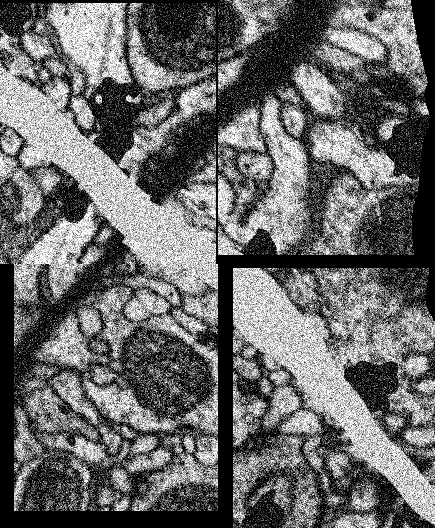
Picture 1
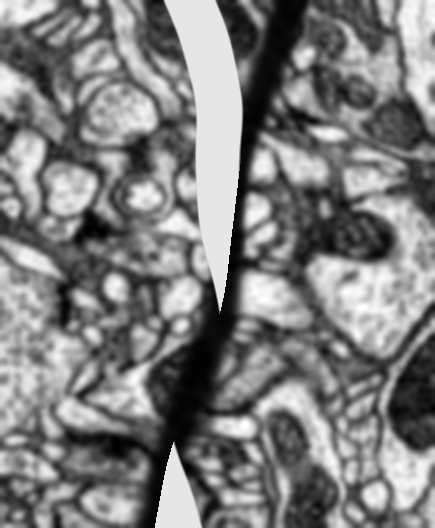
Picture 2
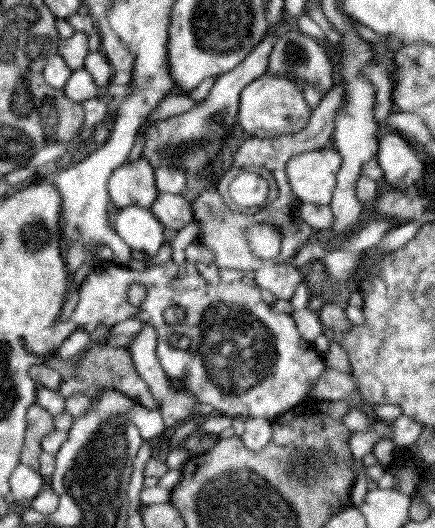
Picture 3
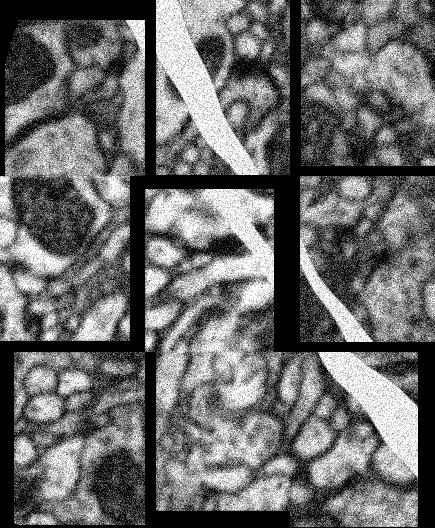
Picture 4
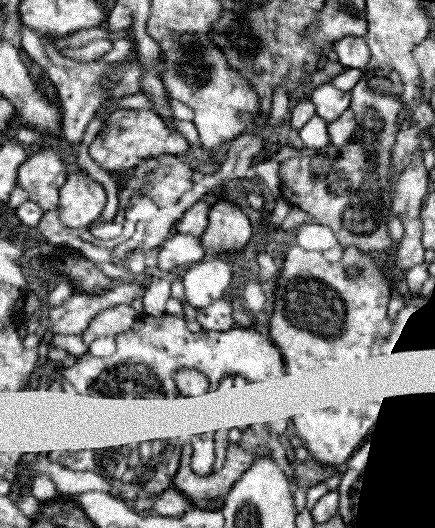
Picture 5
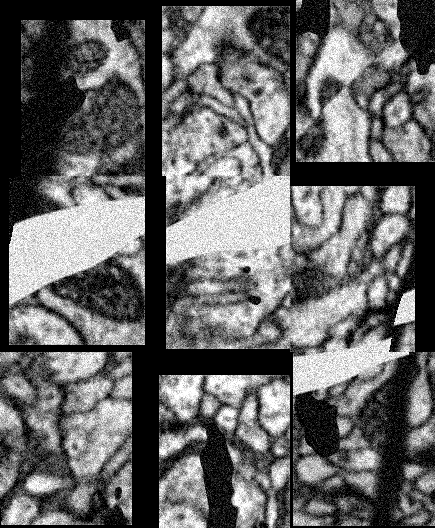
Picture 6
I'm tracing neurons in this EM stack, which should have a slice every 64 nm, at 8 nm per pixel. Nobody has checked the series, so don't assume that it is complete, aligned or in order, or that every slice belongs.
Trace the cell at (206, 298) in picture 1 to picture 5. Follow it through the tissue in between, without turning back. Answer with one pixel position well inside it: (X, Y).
(106, 323)

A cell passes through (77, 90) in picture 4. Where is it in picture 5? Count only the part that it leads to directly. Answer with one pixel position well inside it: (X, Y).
(327, 507)

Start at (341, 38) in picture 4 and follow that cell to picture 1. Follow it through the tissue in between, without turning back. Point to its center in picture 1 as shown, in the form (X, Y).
(210, 447)

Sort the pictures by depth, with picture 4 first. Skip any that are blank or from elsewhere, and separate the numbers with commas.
4, 6, 5, 2, 3, 1

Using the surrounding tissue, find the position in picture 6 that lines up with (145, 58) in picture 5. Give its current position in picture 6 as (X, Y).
(185, 46)

